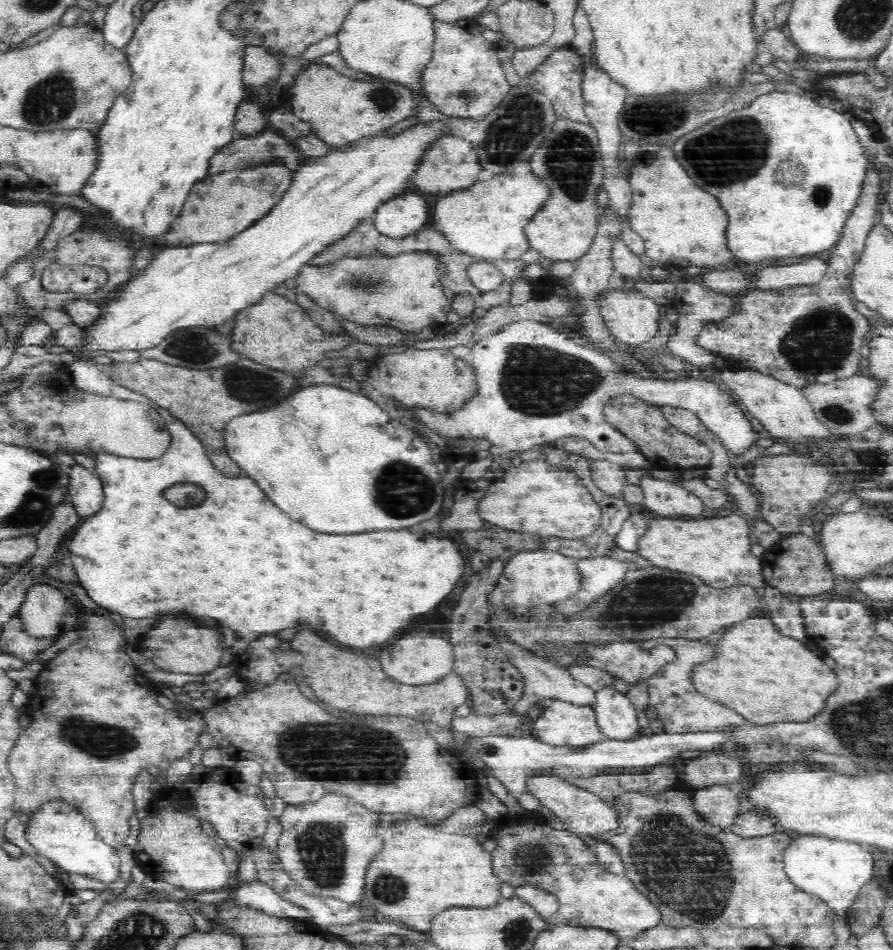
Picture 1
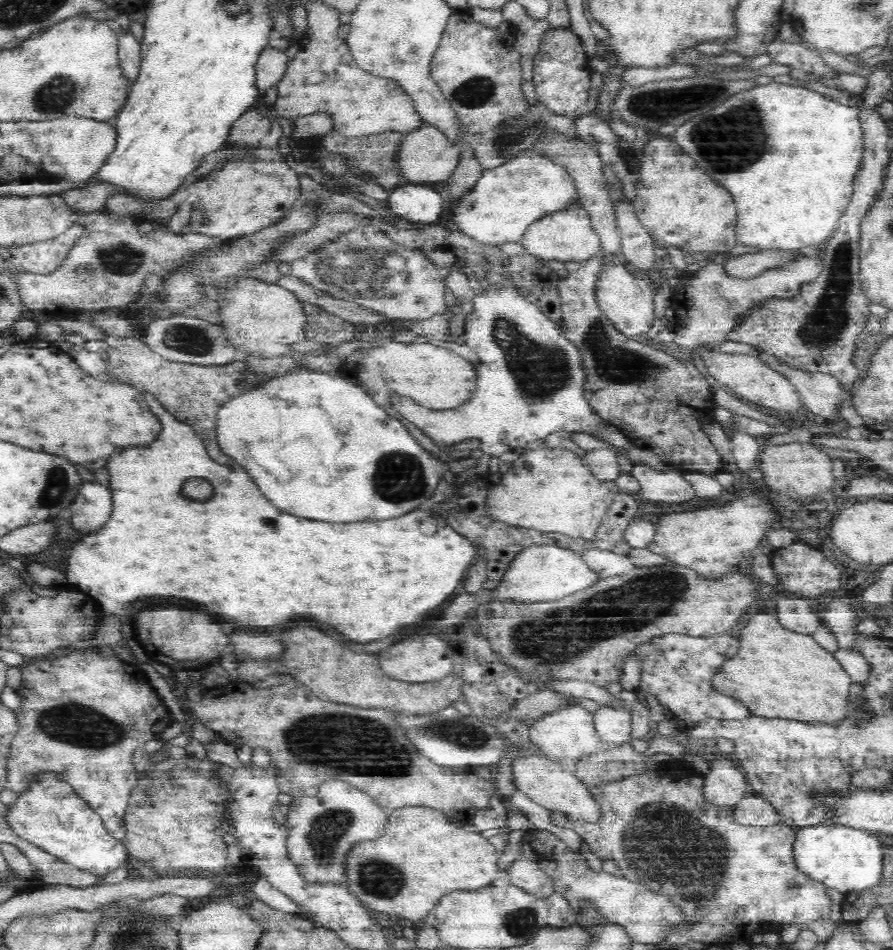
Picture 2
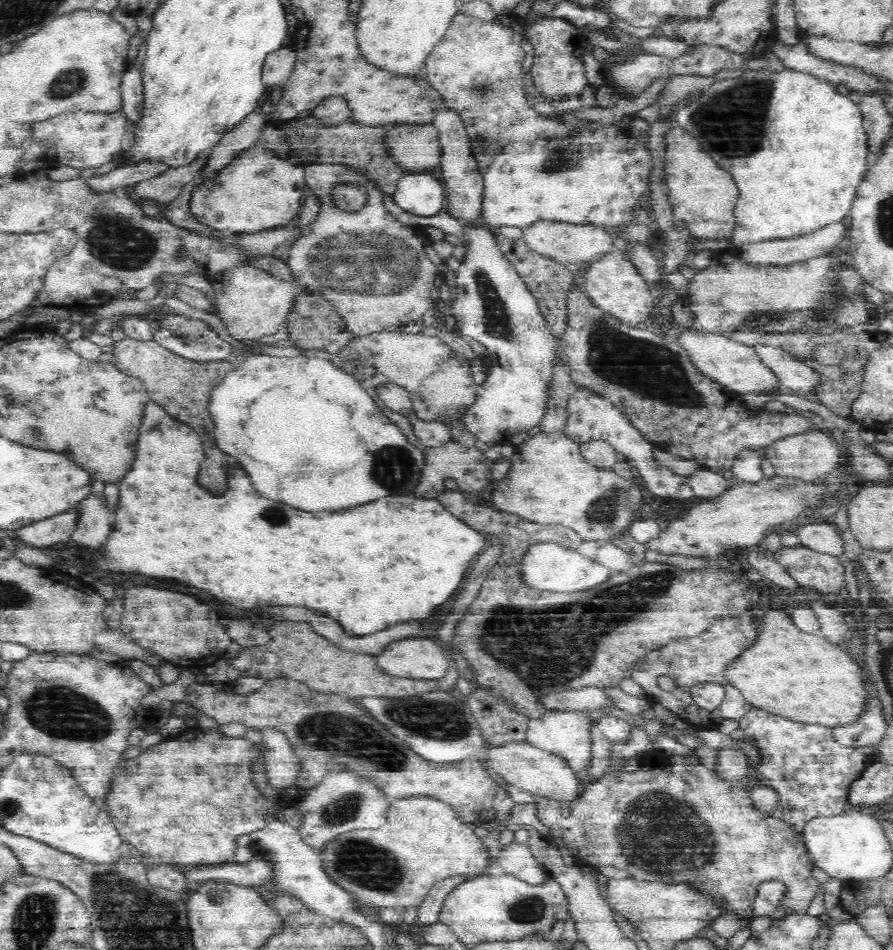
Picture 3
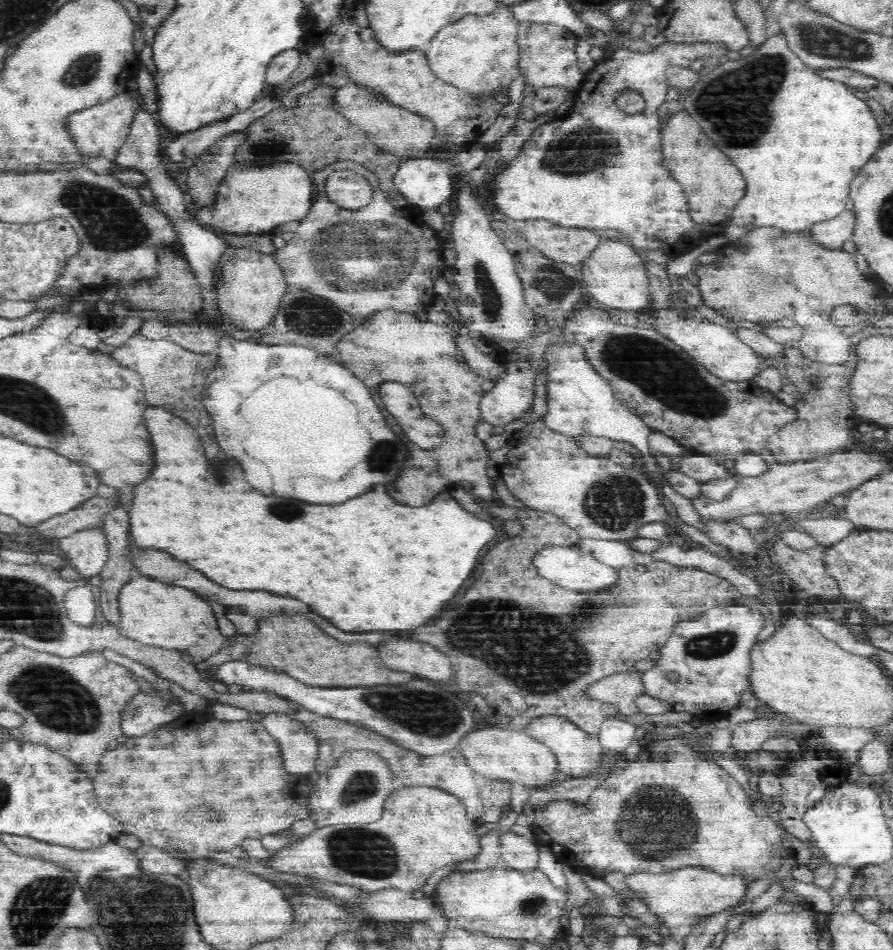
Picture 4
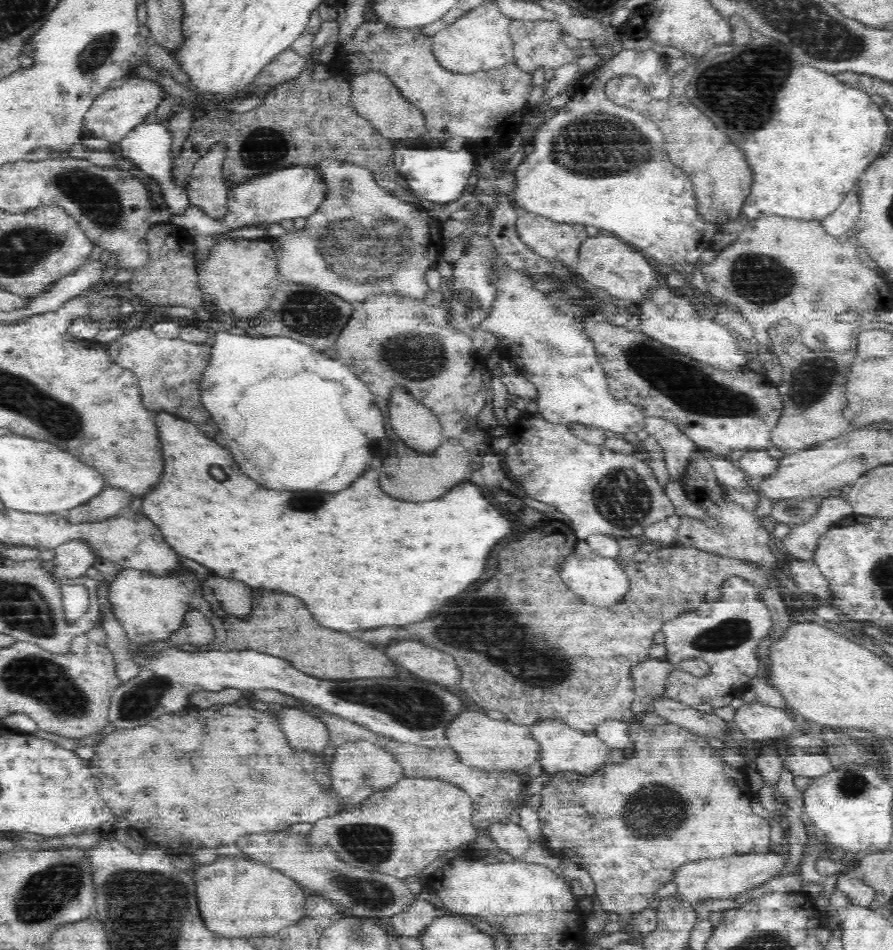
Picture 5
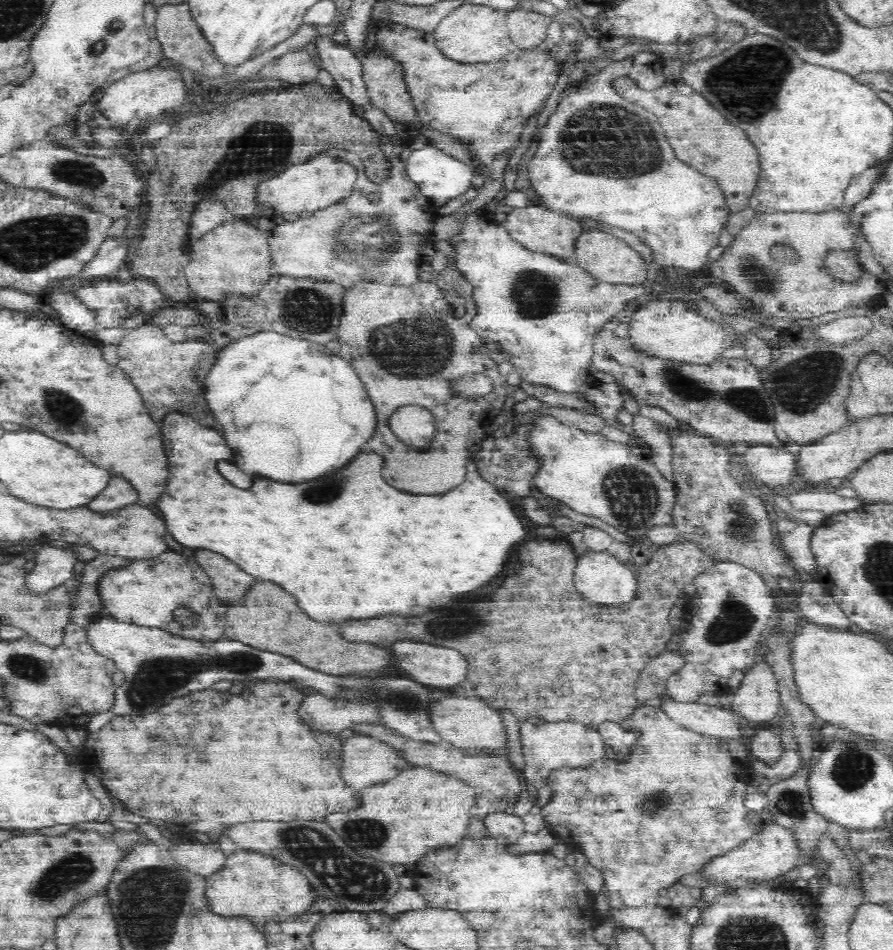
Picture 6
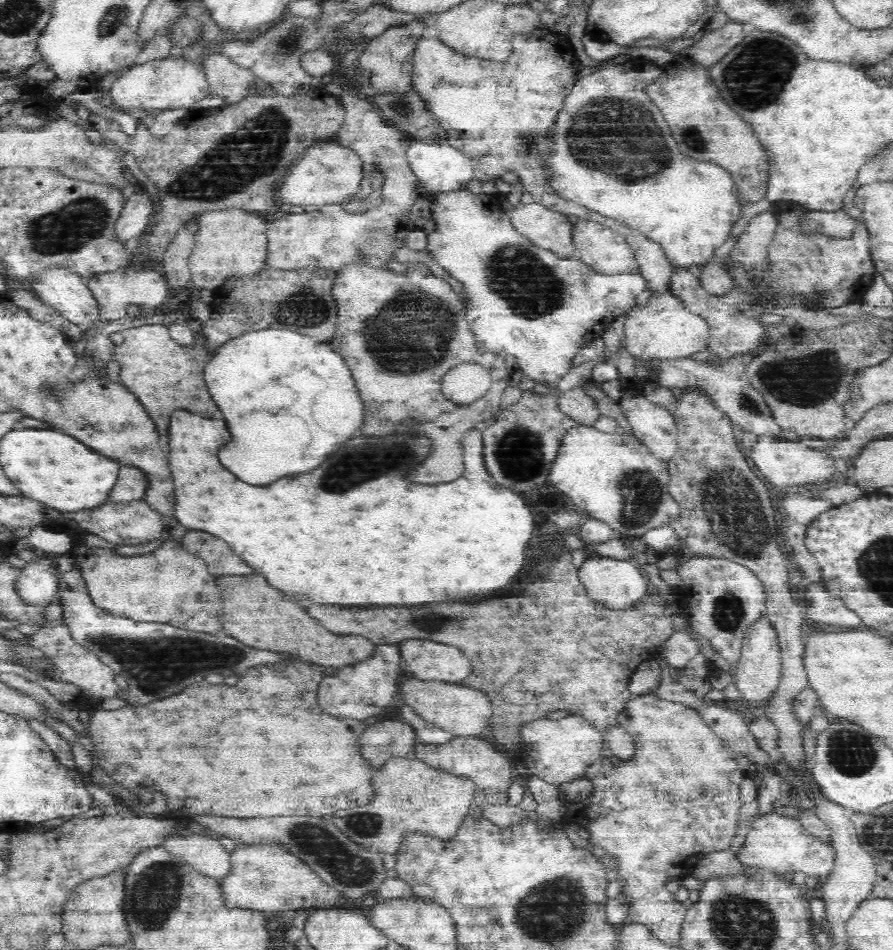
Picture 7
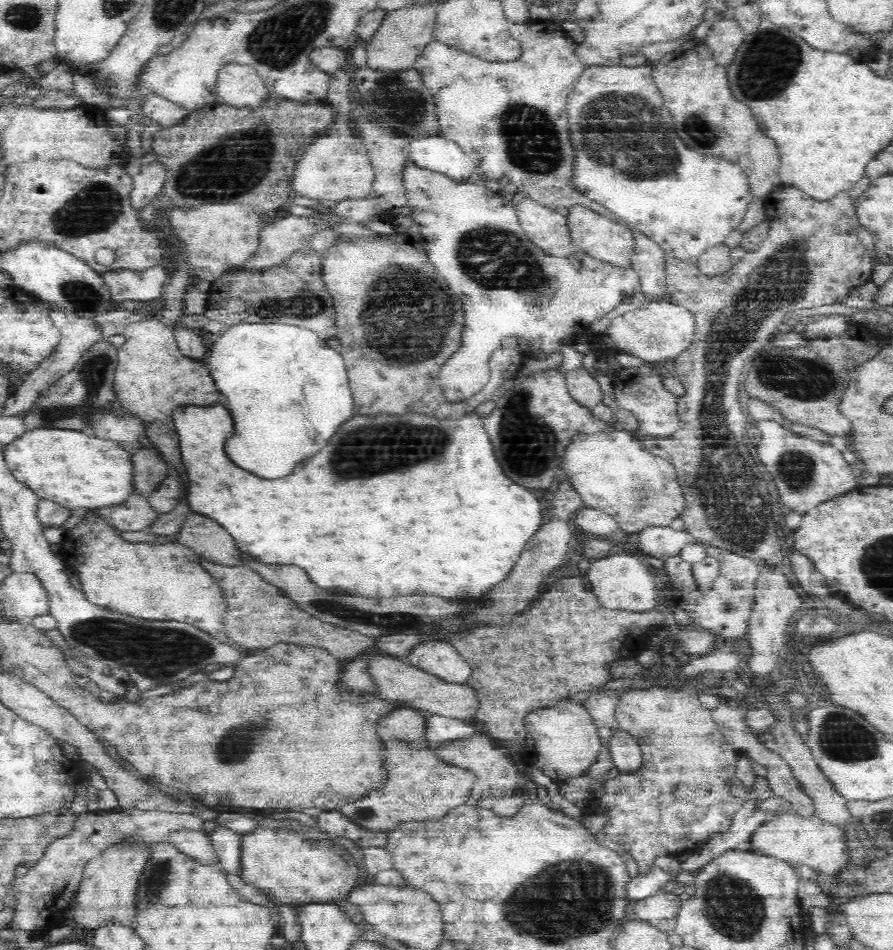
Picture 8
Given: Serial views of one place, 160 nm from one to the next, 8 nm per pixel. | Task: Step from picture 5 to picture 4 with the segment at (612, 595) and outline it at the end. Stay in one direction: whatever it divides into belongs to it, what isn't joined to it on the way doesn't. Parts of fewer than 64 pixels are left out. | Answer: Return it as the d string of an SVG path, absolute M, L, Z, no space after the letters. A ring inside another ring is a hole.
M578 544L569 547L546 547L534 557L533 563L544 578L576 592L604 592L614 588L620 580L617 568L596 560L596 557L586 553Z

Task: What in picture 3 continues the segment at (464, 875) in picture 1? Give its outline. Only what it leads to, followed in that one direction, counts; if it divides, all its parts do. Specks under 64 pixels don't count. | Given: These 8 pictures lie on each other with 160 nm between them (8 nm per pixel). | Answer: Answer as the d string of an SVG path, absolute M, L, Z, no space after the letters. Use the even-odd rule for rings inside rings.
M414 794L412 796L402 796L400 798L393 799L388 807L387 820L381 828L374 829L355 829L352 831L344 832L339 836L332 838L326 845L321 846L319 851L320 867L324 869L324 874L328 876L332 883L340 886L346 892L352 894L357 900L359 905L363 905L364 908L369 905L378 907L394 907L398 910L402 910L407 906L416 906L424 900L424 896L428 894L430 888L436 882L439 882L444 876L450 876L450 874L462 874L462 872L480 872L484 866L486 866L486 860L489 855L487 849L483 843L483 839L478 838L474 834L474 825L467 825L463 821L460 821L457 811L452 808L451 804L448 804L446 800L440 800L439 797L430 796L428 794Z

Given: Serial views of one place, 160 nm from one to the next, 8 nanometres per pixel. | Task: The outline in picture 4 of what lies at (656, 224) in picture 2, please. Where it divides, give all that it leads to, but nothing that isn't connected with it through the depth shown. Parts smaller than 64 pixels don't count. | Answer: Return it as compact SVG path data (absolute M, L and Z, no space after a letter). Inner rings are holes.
M686 110L670 114L661 128L661 146L664 164L676 172L676 180L684 184L690 200L690 216L700 225L713 226L713 230L724 230L730 224L735 206L744 198L747 180L741 170L702 132L702 126L690 118Z

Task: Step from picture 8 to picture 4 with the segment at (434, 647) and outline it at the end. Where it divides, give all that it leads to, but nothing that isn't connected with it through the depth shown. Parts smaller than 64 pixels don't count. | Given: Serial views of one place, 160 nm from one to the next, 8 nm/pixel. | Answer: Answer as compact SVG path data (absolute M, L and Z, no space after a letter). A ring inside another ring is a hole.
M390 640L380 646L380 658L392 670L406 670L415 677L430 680L447 680L453 675L452 664L429 644L412 640Z

